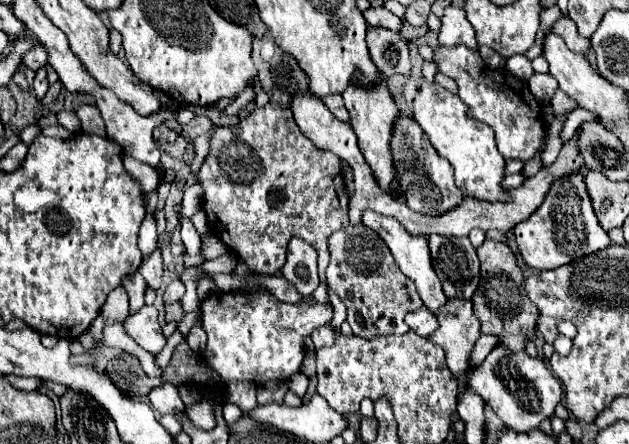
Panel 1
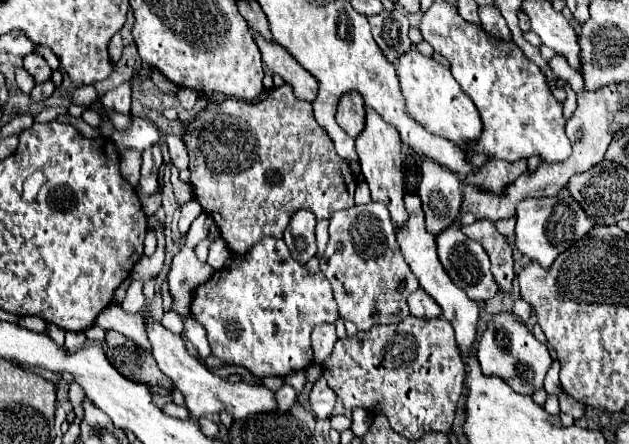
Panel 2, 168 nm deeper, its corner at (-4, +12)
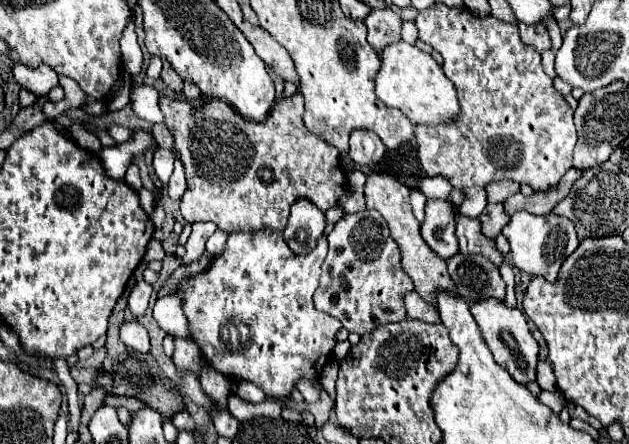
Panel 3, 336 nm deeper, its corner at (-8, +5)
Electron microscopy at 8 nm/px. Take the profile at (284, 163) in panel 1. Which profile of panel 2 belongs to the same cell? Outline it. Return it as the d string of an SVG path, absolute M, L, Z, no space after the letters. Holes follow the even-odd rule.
M282 84L272 90L264 100L256 104L248 104L244 100L224 98L220 102L208 102L204 110L186 126L184 144L190 156L190 184L194 190L194 198L200 202L204 212L214 218L214 224L222 232L228 248L232 252L248 252L256 240L264 236L282 238L290 216L304 208L312 210L318 220L330 218L336 210L354 206L354 188L356 178L348 162L344 162L344 192L342 182L334 184L324 164L332 164L334 148L328 136L324 136L322 128L316 124L312 116L312 104L306 100L298 100L292 92L290 84Z

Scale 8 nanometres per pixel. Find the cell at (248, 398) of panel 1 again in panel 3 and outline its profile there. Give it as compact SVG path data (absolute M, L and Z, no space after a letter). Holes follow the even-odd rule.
M300 379L294 385L294 389L298 389L304 395L306 403L316 403L320 399L320 393L322 393L318 379Z

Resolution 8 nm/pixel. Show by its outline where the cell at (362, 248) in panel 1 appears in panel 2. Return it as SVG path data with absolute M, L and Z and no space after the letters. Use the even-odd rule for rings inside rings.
M382 202L352 206L330 218L328 244L320 258L320 270L332 286L340 316L356 324L358 330L368 330L376 324L398 324L408 312L406 298L420 288L418 278L404 262L390 212Z

